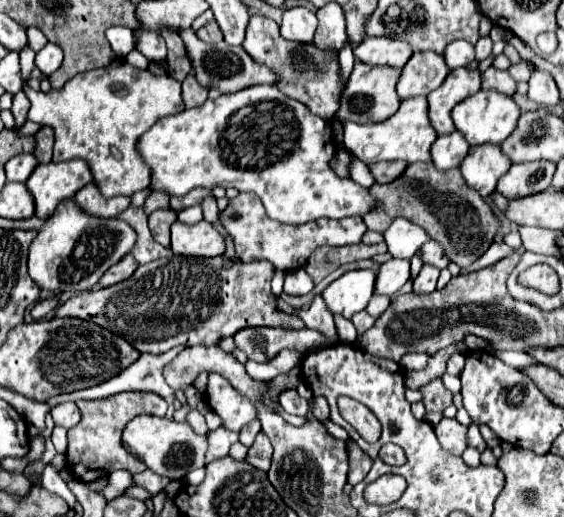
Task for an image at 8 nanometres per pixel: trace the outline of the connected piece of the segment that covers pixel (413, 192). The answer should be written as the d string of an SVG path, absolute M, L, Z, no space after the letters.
M412 163L398 179L394 179L394 183L376 183L368 191L378 203L378 207L362 215L368 229L384 233L396 217L404 217L422 227L430 239L438 241L446 251L446 257L458 267L468 267L472 261L482 257L502 229L502 221L496 217L492 207L466 185L460 169L438 171L432 163Z

